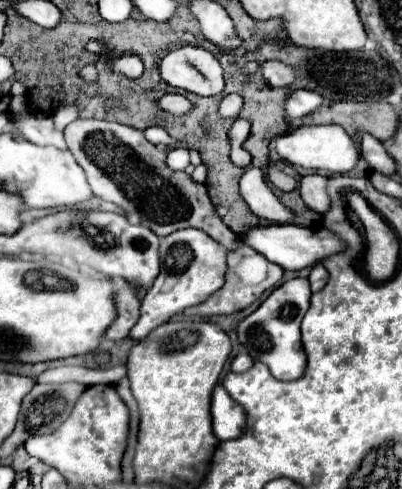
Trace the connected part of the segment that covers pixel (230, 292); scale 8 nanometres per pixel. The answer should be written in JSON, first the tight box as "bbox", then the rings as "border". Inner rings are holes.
{"bbox":[182,249,282,317],"border":[[[234,249],[234,251],[228,251],[226,255],[226,281],[224,285],[214,291],[206,301],[202,301],[200,305],[194,305],[190,307],[188,311],[182,311],[182,315],[188,315],[188,317],[212,317],[212,315],[232,315],[232,313],[238,313],[246,307],[250,307],[266,289],[274,287],[280,277],[282,277],[282,269],[280,265],[276,263],[270,263],[264,255],[256,253],[254,249]]]}

